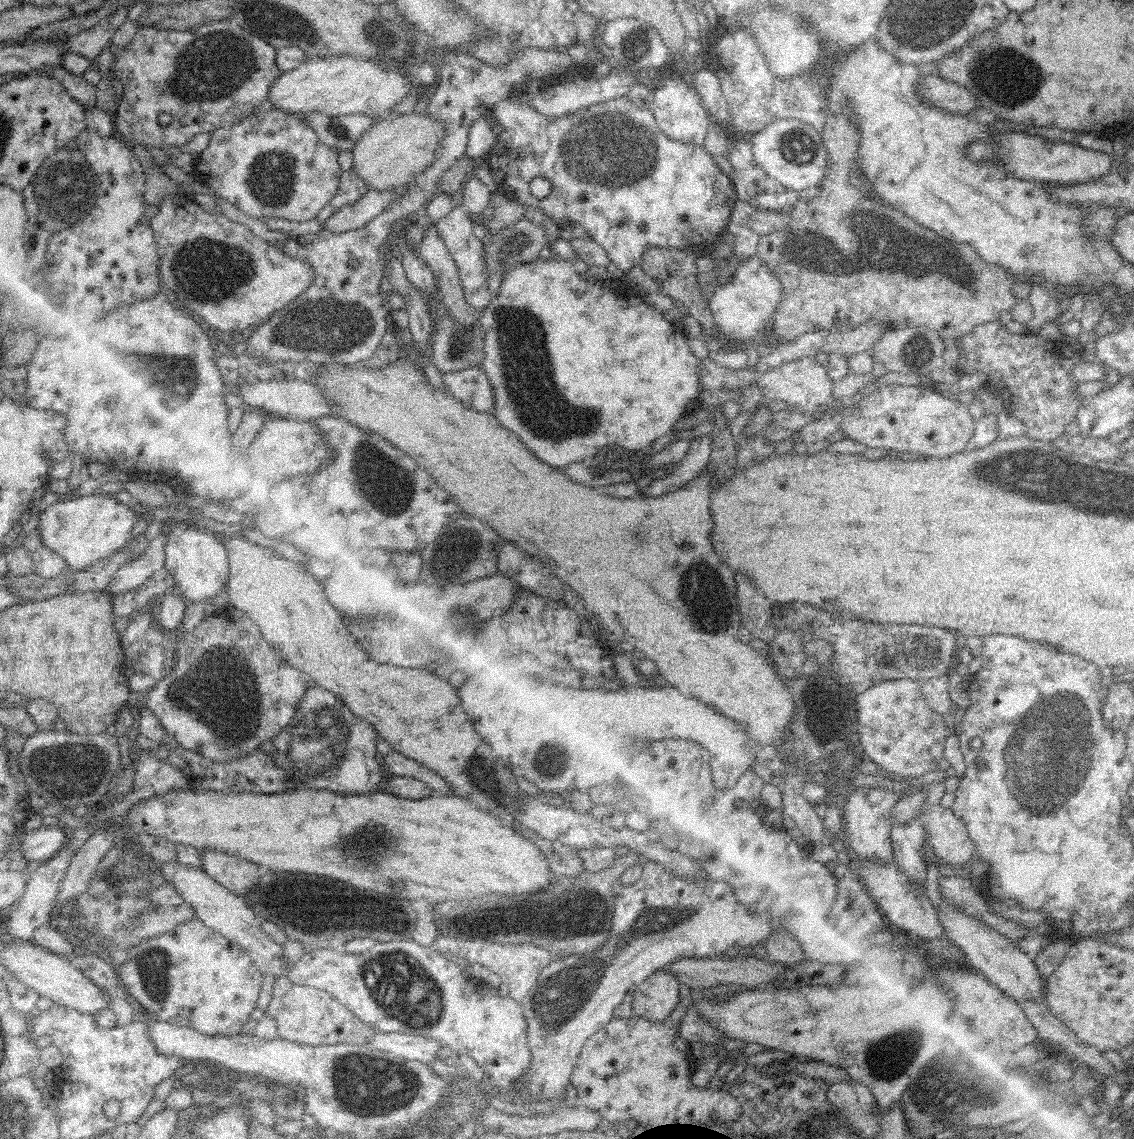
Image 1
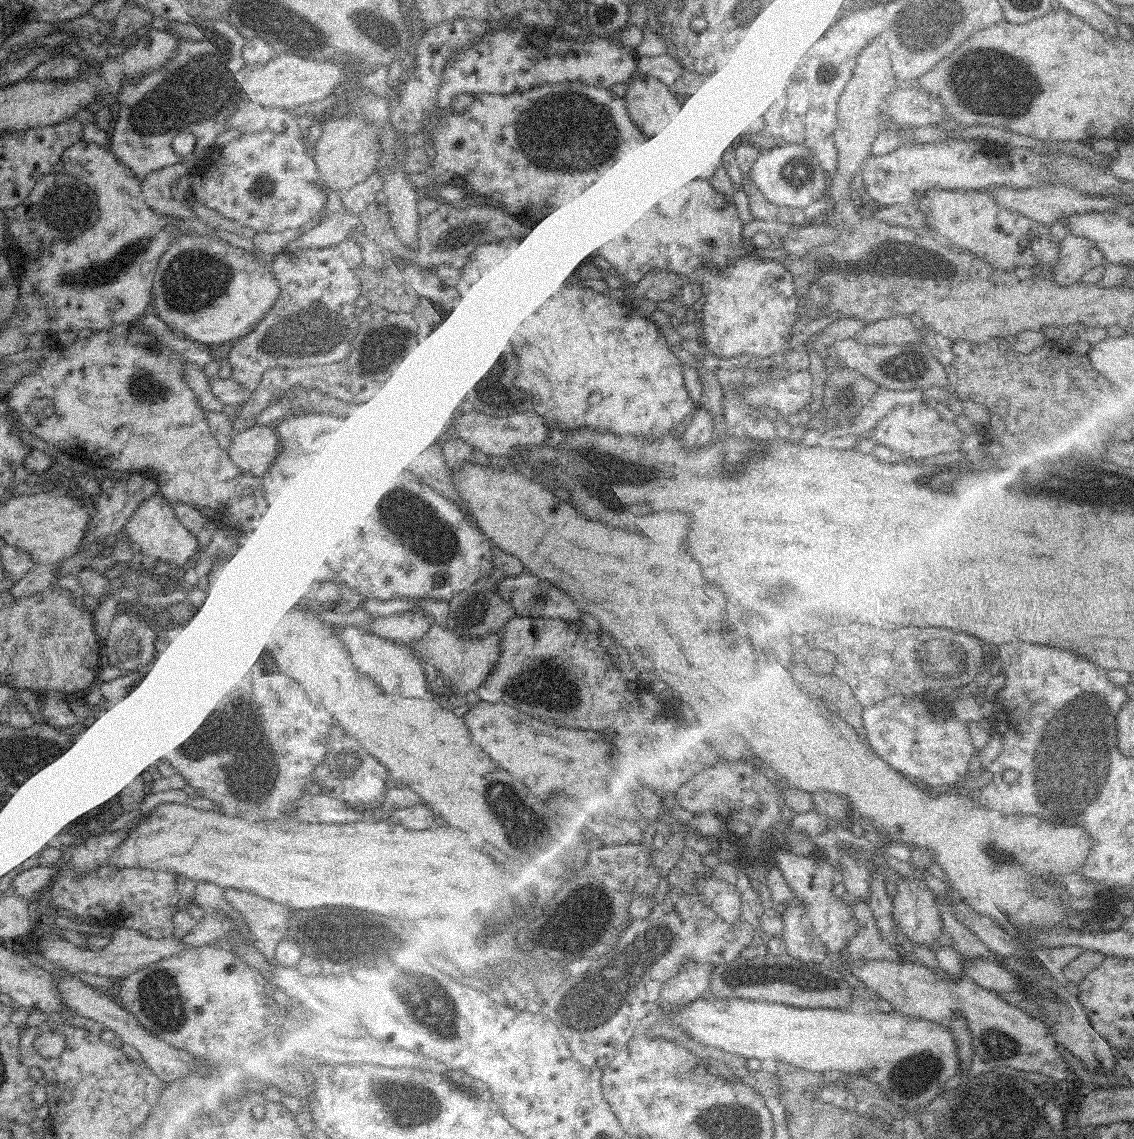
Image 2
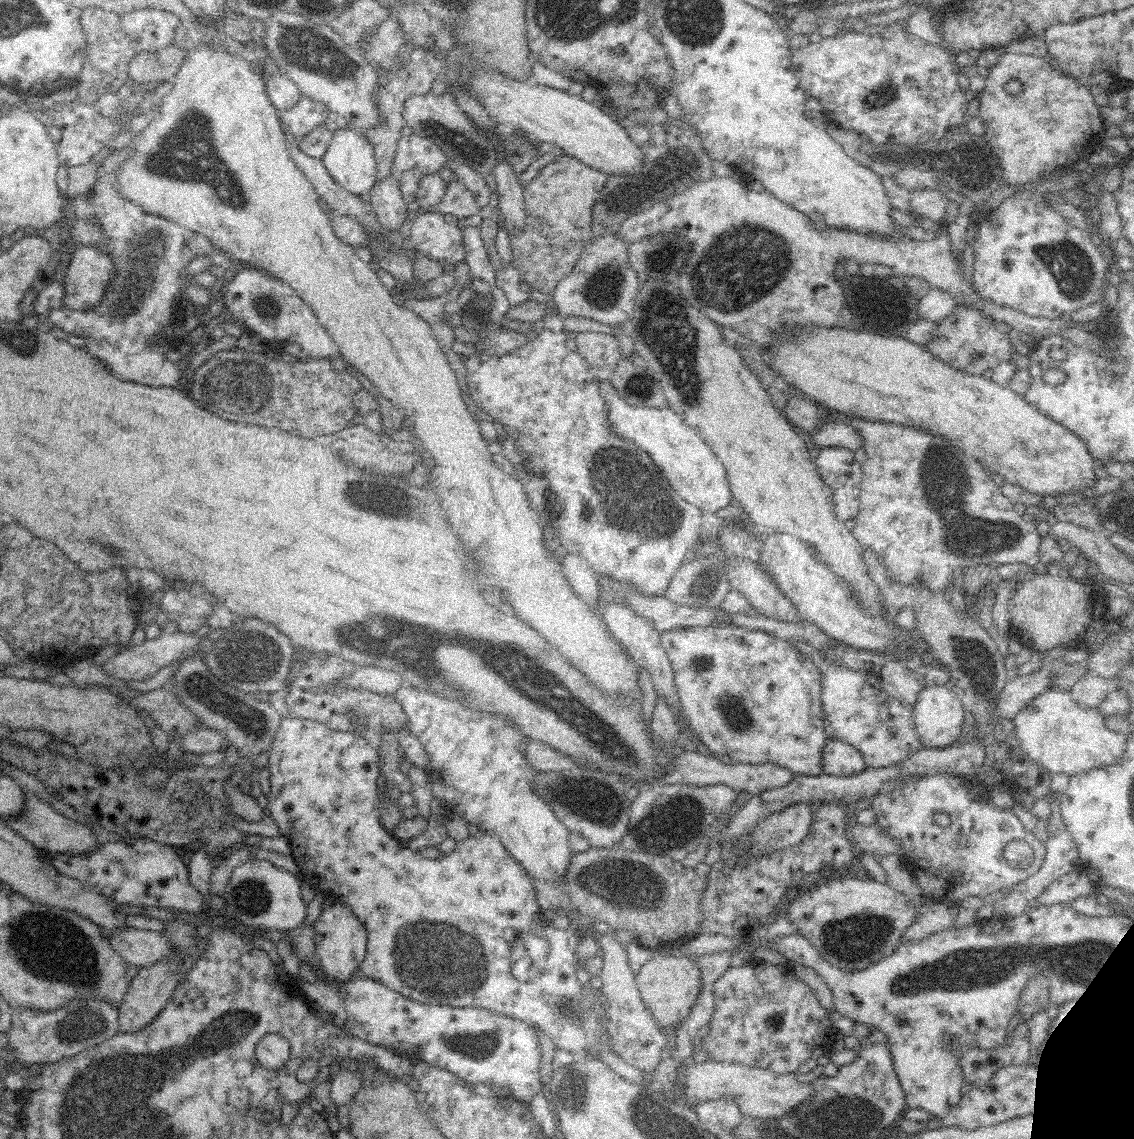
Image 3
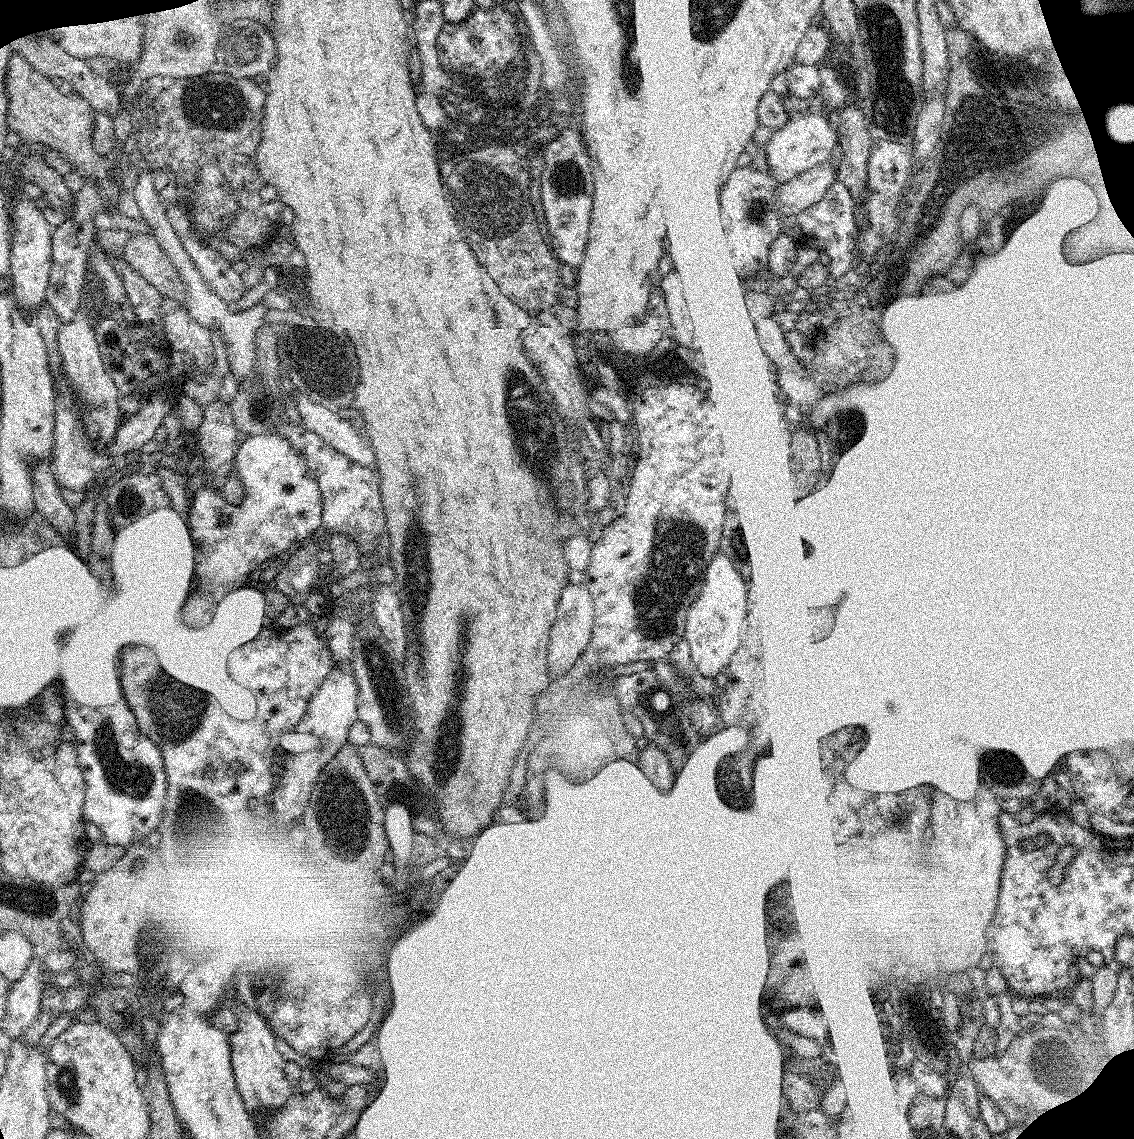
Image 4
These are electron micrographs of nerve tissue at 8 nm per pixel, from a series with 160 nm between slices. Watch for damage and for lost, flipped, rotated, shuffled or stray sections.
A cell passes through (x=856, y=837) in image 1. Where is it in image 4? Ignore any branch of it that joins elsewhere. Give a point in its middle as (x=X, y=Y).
(x=805, y=141)

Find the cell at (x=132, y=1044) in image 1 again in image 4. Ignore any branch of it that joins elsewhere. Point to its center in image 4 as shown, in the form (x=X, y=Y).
(x=1112, y=887)

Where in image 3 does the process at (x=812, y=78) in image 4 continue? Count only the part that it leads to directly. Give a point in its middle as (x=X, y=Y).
(x=306, y=114)

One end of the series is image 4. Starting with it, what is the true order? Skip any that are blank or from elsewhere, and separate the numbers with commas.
4, 3, 2, 1

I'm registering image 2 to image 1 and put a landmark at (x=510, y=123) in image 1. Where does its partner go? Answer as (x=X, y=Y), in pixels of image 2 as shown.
(x=482, y=104)

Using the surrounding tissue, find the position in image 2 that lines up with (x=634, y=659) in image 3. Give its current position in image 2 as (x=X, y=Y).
(x=506, y=536)

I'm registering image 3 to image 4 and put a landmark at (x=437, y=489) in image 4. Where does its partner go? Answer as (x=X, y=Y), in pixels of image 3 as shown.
(x=420, y=635)

